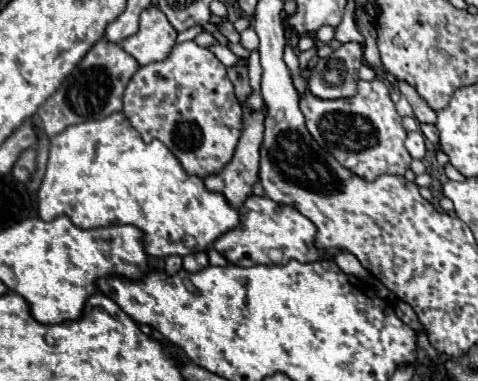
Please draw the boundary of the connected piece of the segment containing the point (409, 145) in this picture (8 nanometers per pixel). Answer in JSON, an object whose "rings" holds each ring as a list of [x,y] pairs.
{"rings":[[[419,130],[409,132],[407,134],[407,140],[405,140],[405,148],[409,150],[409,154],[413,158],[419,158],[421,160],[425,156],[425,136]]]}

